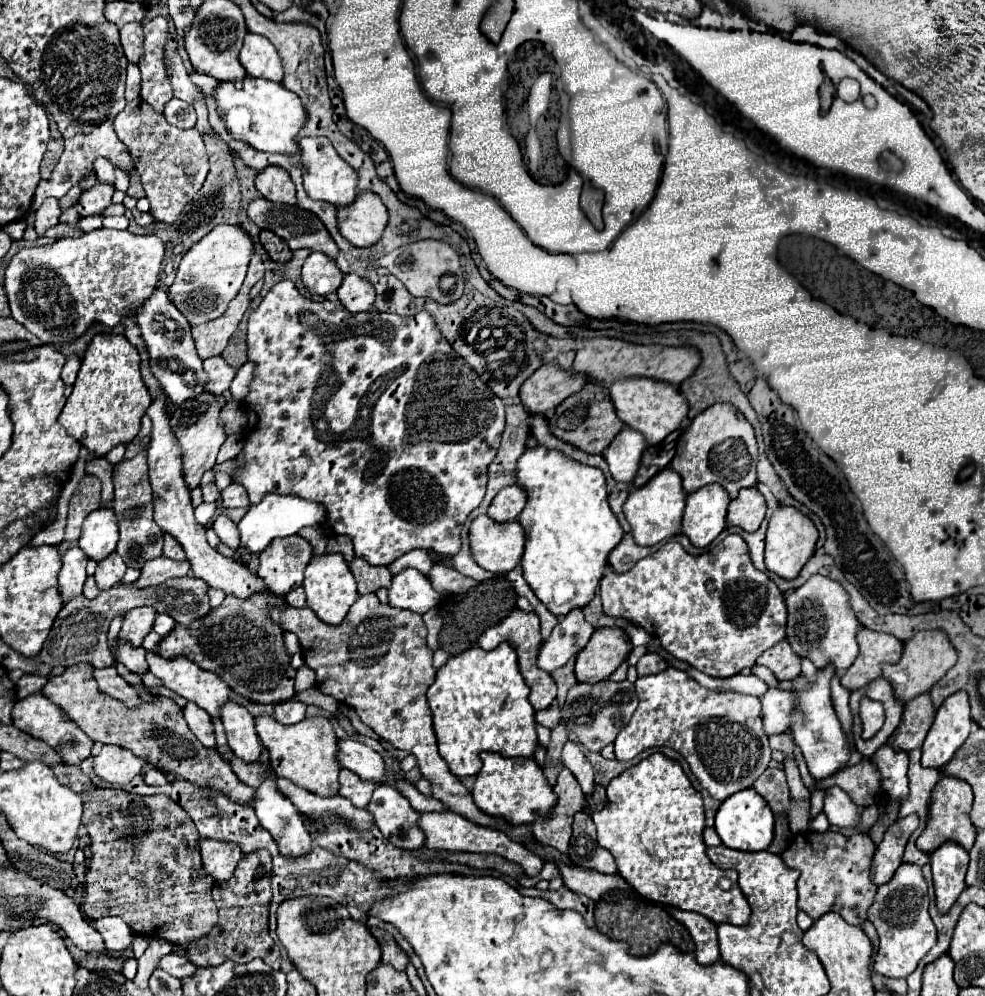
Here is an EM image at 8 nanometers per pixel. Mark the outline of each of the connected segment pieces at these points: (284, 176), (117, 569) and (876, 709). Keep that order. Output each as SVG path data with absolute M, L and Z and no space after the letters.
M279 166L263 168L263 172L259 172L255 178L255 186L267 200L295 204L295 184L291 182L289 174Z
M113 552L111 556L107 556L105 560L101 560L97 564L97 570L95 570L95 582L97 582L97 588L99 590L109 590L113 588L125 574L127 566L123 564L123 560L117 556L117 552Z
M863 696L859 700L859 718L863 722L863 738L873 738L885 722L883 704L877 700L871 700L869 696Z

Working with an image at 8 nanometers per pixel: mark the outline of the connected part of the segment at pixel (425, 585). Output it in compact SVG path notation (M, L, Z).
M405 568L399 574L395 574L387 592L389 604L393 608L405 608L417 614L425 614L439 602L439 594L431 588L427 576L423 576L415 568Z

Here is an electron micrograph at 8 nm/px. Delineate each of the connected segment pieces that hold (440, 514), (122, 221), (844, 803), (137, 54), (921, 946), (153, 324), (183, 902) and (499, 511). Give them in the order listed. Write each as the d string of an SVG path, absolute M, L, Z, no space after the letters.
M281 280L275 284L267 296L261 300L257 310L249 316L247 330L247 354L249 362L255 364L253 382L249 386L249 396L245 398L245 408L249 416L245 432L245 448L237 456L237 470L233 480L245 486L251 504L257 504L263 494L297 494L305 500L325 504L327 518L335 535L348 535L353 538L355 554L363 556L369 564L389 566L393 560L403 556L409 550L425 548L441 556L453 556L461 548L461 528L465 518L473 508L477 508L485 496L487 484L487 466L497 454L501 432L505 426L503 402L481 382L481 378L463 362L461 356L455 356L453 348L447 344L433 318L427 312L417 312L413 316L397 316L389 312L347 312L337 300L313 302L303 298L291 280Z
M105 216L103 218L103 228L113 228L113 230L127 230L129 220L127 216Z
M837 786L825 790L825 806L823 812L831 826L837 828L855 828L861 820L861 808L851 802L847 792Z
M131 22L125 24L119 30L119 40L121 46L125 50L125 56L129 62L139 62L139 58L143 56L143 28L139 22Z
M903 862L887 884L877 886L871 910L867 910L867 920L873 922L881 940L873 964L877 974L889 978L905 978L917 968L919 960L933 948L933 944L937 942L937 930L927 908L929 908L927 884L917 864Z
M157 286L155 292L143 302L143 308L139 308L137 312L137 326L141 328L141 336L149 348L151 372L163 386L167 398L173 404L181 404L187 398L201 394L207 374L203 372L201 358L195 352L195 344L191 338L191 324L175 308L175 304L171 304L167 290Z
M91 788L89 792L95 792L95 808L83 808L83 816L81 822L85 824L89 836L91 836L91 860L89 860L89 868L87 868L87 876L85 876L85 902L83 902L83 914L91 920L99 918L99 916L121 916L123 920L127 920L127 924L131 924L131 930L139 936L149 936L149 938L163 938L175 946L187 948L187 944L207 936L207 932L215 926L217 922L217 906L211 900L211 888L213 888L213 878L209 874L205 874L203 866L201 866L201 856L199 856L199 832L193 824L193 820L187 816L187 812L173 802L169 796L135 796L129 794L125 790L99 790L99 788Z
M513 484L513 486L507 486L503 488L491 502L489 506L489 516L495 520L495 522L515 522L519 512L523 510L527 502L527 494L521 486Z

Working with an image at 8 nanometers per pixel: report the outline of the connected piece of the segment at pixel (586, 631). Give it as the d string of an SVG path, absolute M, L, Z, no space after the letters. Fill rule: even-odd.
M579 608L571 610L553 628L551 636L541 644L537 666L545 672L553 672L555 668L563 666L569 658L577 656L577 652L587 646L593 630L595 628L583 618L583 612Z

